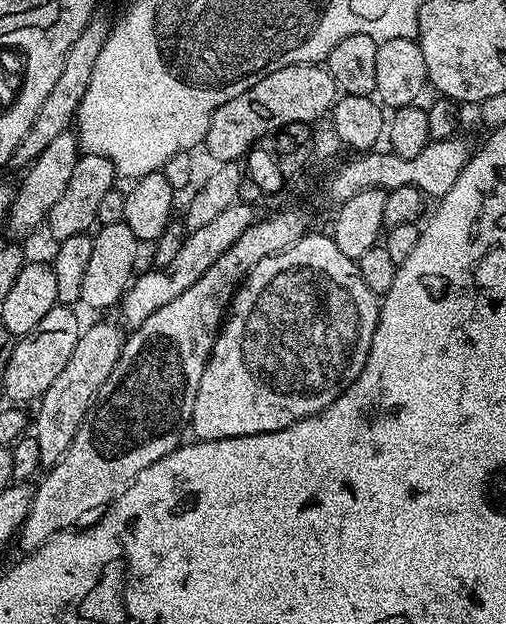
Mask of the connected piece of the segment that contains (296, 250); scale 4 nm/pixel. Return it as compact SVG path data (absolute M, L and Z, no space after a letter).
M305 235L301 237L292 248L287 248L283 252L267 256L261 262L257 262L257 266L251 268L251 273L247 275L247 279L239 285L231 301L231 307L223 321L223 326L219 329L219 335L215 337L215 345L211 351L211 357L207 359L207 365L205 366L205 374L201 374L201 386L197 386L197 398L193 398L193 414L189 421L189 428L192 428L192 430L196 432L194 435L198 437L198 439L220 440L221 438L241 438L242 436L248 436L249 434L265 434L266 432L272 432L273 430L281 430L285 426L293 426L293 422L297 422L298 420L316 416L321 410L328 408L328 406L333 403L333 401L336 400L338 396L340 396L341 393L343 393L343 391L361 374L361 370L365 366L365 358L369 358L369 346L373 342L373 334L377 330L380 303L380 297L375 296L373 290L369 290L369 286L365 286L365 278L361 278L358 263L349 258L345 258L345 254L341 254L341 250L337 250L337 246L331 241L330 235Z

